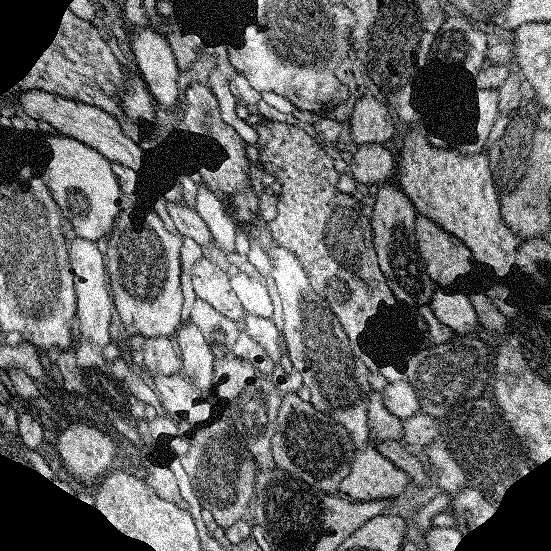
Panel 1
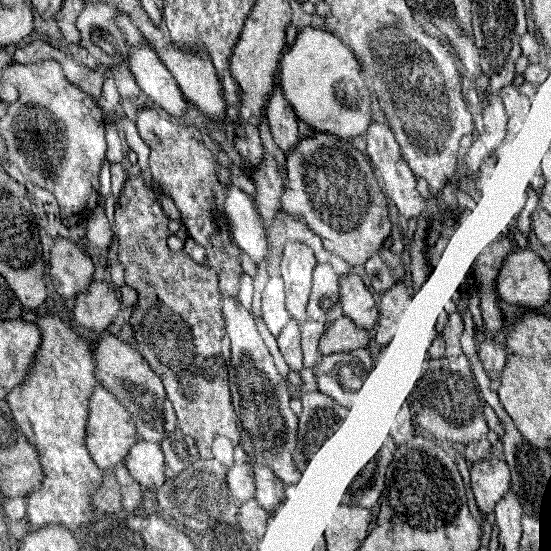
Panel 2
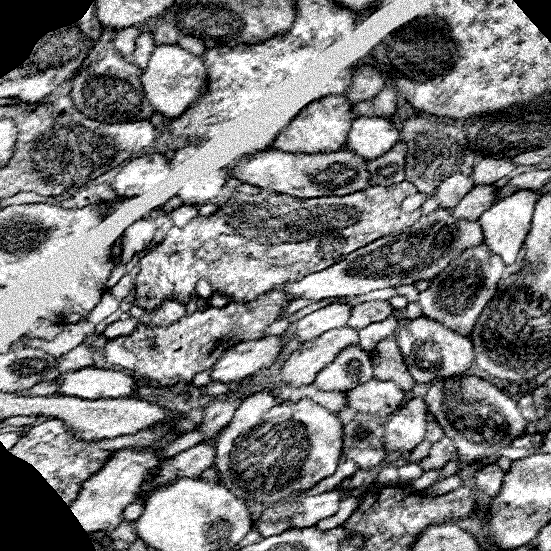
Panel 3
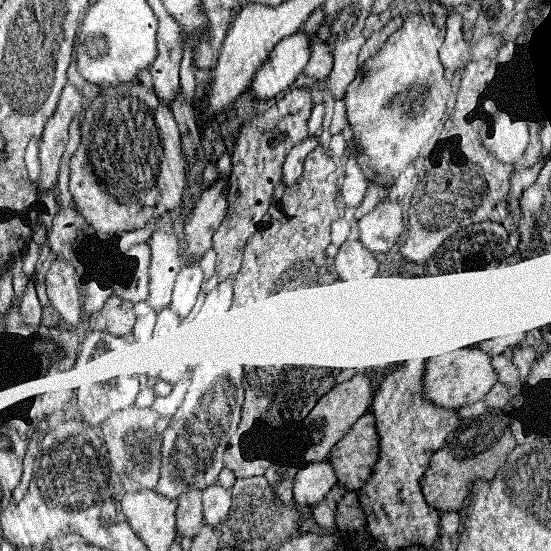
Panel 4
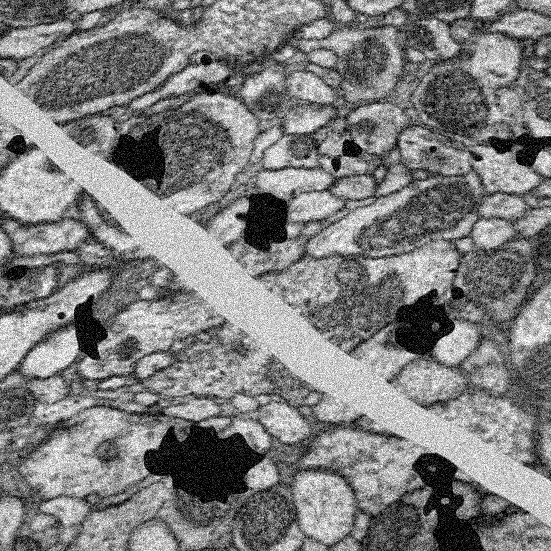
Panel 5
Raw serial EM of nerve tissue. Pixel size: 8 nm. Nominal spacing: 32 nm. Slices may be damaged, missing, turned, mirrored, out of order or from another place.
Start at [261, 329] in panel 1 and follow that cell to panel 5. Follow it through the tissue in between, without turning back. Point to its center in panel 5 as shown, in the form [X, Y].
[352, 187]

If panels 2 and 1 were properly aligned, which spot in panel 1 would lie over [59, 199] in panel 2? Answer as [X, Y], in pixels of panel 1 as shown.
[334, 79]

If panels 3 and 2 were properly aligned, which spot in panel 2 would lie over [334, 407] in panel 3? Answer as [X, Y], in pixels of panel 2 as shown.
[346, 266]

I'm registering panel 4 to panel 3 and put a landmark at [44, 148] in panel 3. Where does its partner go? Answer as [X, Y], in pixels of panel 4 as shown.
[475, 176]

